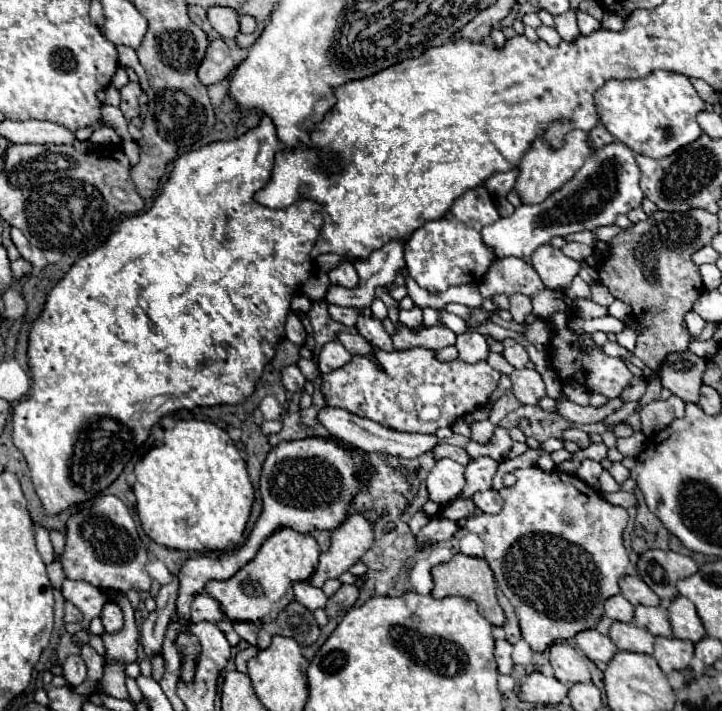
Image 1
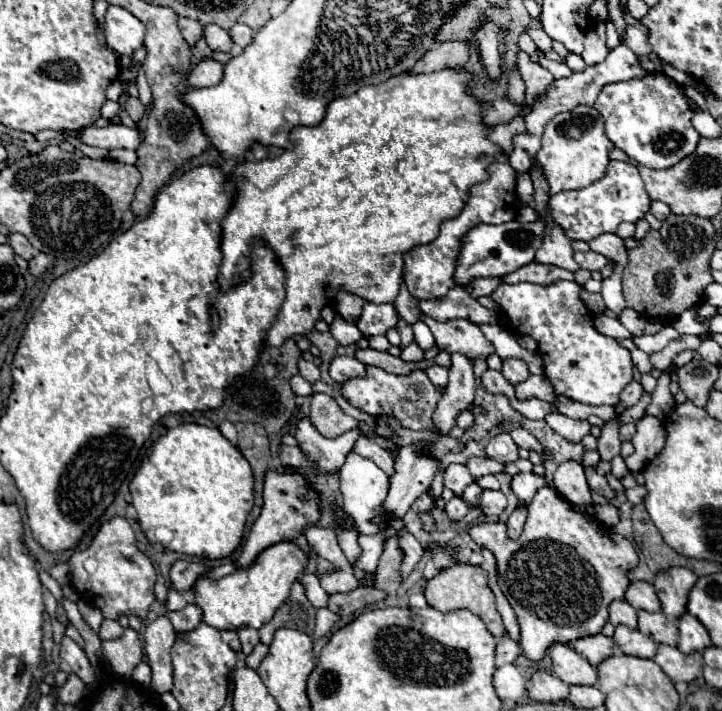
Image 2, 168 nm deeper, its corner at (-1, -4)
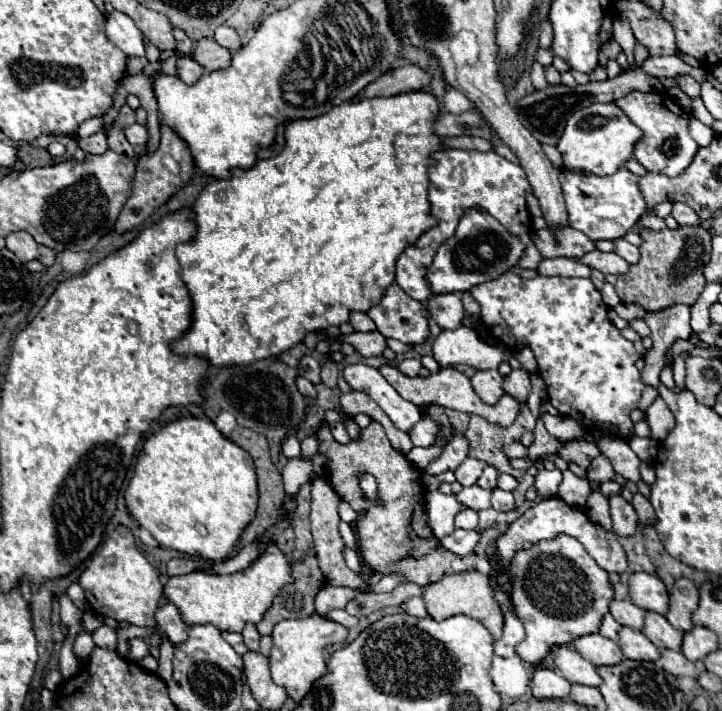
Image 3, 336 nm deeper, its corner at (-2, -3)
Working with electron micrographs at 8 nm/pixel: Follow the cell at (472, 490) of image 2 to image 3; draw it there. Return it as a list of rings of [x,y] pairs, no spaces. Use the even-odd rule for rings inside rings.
[[[489,465],[489,467],[483,471],[483,475],[479,477],[479,481],[477,481],[477,483],[479,483],[481,487],[495,489],[495,487],[497,487],[497,477],[499,477],[499,471],[497,471],[495,467],[491,467],[491,465]]]

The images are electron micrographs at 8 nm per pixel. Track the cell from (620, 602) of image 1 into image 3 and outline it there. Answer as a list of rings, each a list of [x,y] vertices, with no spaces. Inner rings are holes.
[[[625,599],[625,601],[611,601],[609,611],[611,611],[613,619],[619,625],[625,625],[625,627],[631,627],[631,629],[637,629],[637,631],[643,627],[645,611],[641,607],[637,607],[637,605],[633,605],[629,599]]]

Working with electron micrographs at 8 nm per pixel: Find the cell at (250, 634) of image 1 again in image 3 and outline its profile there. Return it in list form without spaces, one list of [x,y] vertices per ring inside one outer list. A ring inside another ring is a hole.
[[[247,623],[247,625],[243,627],[241,635],[243,635],[243,639],[245,639],[245,645],[247,645],[251,651],[259,651],[259,639],[261,639],[261,635],[259,635],[259,631],[255,629],[253,623]]]

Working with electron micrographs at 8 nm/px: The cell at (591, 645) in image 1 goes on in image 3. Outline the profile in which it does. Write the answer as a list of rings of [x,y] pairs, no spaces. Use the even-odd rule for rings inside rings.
[[[599,633],[577,637],[573,641],[573,647],[587,661],[591,661],[595,667],[601,667],[601,665],[617,665],[617,663],[621,663],[625,659],[623,657],[623,651],[619,649],[619,645],[615,641],[599,635]]]

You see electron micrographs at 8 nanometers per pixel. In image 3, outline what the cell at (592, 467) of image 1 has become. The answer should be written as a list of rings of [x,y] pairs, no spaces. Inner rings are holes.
[[[621,495],[609,499],[611,505],[611,519],[613,519],[613,533],[621,537],[629,537],[637,531],[637,513],[631,503],[627,503]]]

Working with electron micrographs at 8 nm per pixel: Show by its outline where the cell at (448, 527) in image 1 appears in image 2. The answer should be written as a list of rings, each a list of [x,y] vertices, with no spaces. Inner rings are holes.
[[[456,496],[446,504],[446,508],[448,508],[448,520],[452,524],[458,524],[470,512],[470,506],[462,498],[456,498]]]

